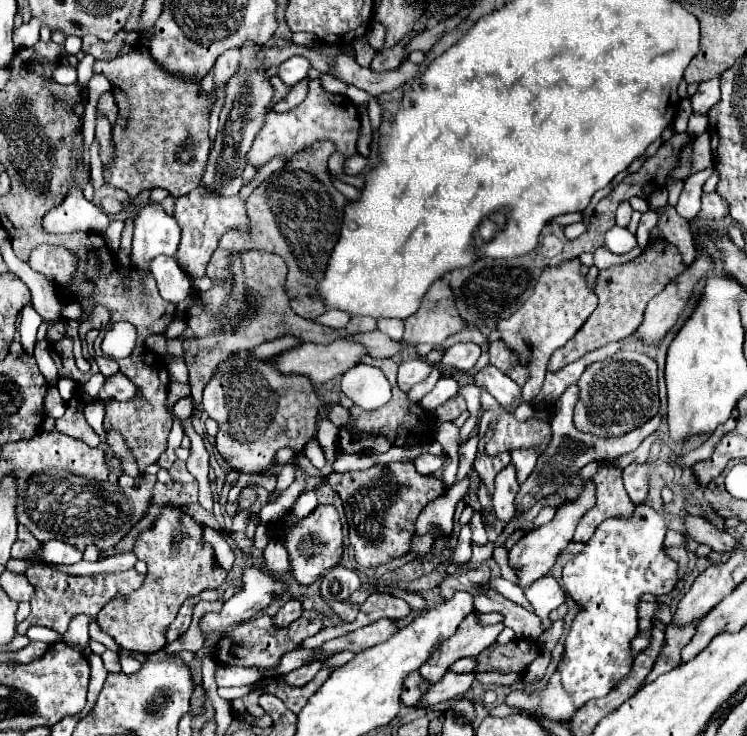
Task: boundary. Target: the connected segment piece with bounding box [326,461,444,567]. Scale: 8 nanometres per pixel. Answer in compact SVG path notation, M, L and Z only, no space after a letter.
M412 461L372 465L370 469L358 473L330 473L326 481L344 501L346 519L350 525L350 545L354 547L354 557L360 567L378 567L382 563L388 563L392 557L406 555L410 551L410 539L414 535L414 521L418 513L424 509L424 505L434 501L444 491L444 483L438 477L418 473Z

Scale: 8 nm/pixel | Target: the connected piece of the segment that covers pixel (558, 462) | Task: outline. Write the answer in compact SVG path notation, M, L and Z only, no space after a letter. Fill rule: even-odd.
M570 385L556 403L556 415L554 415L554 419L550 423L552 425L552 441L542 451L542 455L538 457L536 469L520 485L520 491L516 495L516 513L518 515L532 509L538 501L542 501L544 497L554 493L558 487L562 487L568 481L568 477L578 473L584 465L588 465L592 461L600 461L600 459L616 459L616 457L620 457L624 453L634 451L648 435L652 435L658 429L658 423L660 423L660 415L656 415L654 419L650 419L648 423L644 423L642 427L638 427L638 429L634 429L634 431L630 431L626 435L620 435L620 437L594 437L590 433L580 433L578 429L574 429L572 415L574 415L576 401L578 401L578 387Z

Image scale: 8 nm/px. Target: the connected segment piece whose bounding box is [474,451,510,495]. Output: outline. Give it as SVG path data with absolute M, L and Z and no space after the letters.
M484 451L480 455L476 455L474 467L480 475L480 479L486 483L490 495L494 489L494 477L498 471L502 471L506 465L510 463L510 453L498 453L498 455L486 455Z

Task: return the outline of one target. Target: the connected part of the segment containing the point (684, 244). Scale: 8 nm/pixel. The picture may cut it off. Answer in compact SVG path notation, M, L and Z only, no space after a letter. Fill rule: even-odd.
M660 207L660 209L656 209L656 213L662 221L664 239L674 243L680 249L686 265L690 265L696 259L696 249L694 249L694 241L692 241L690 229L688 229L688 221L684 217L680 217L674 207Z

